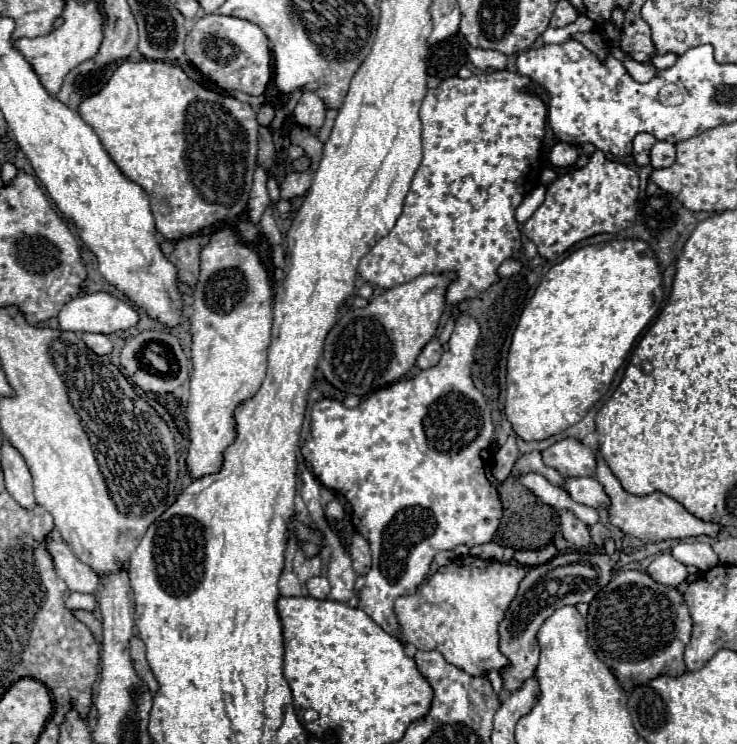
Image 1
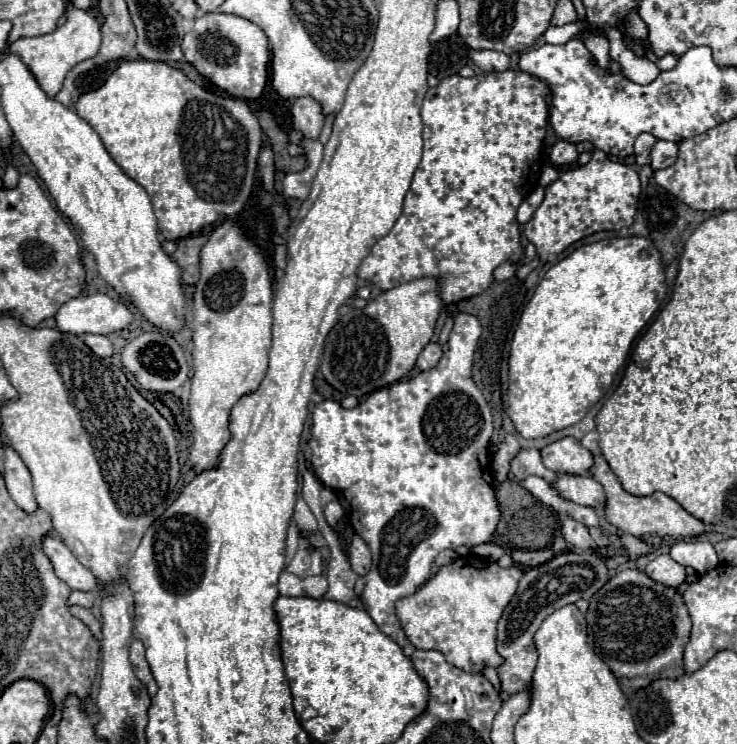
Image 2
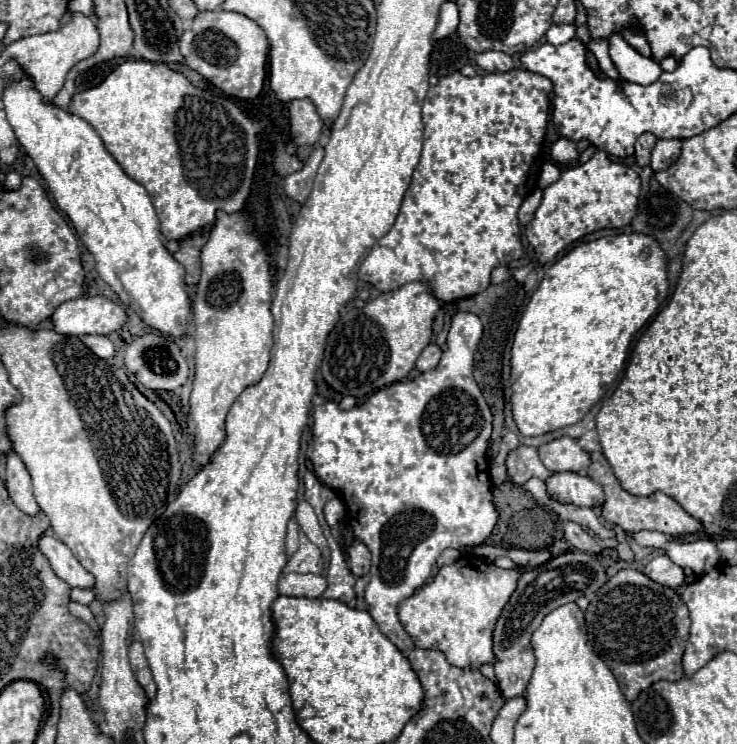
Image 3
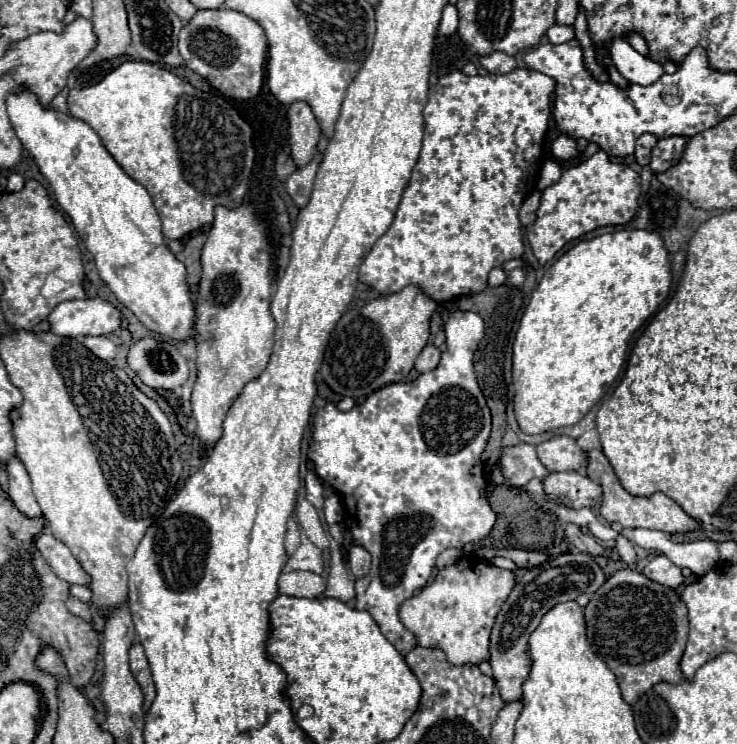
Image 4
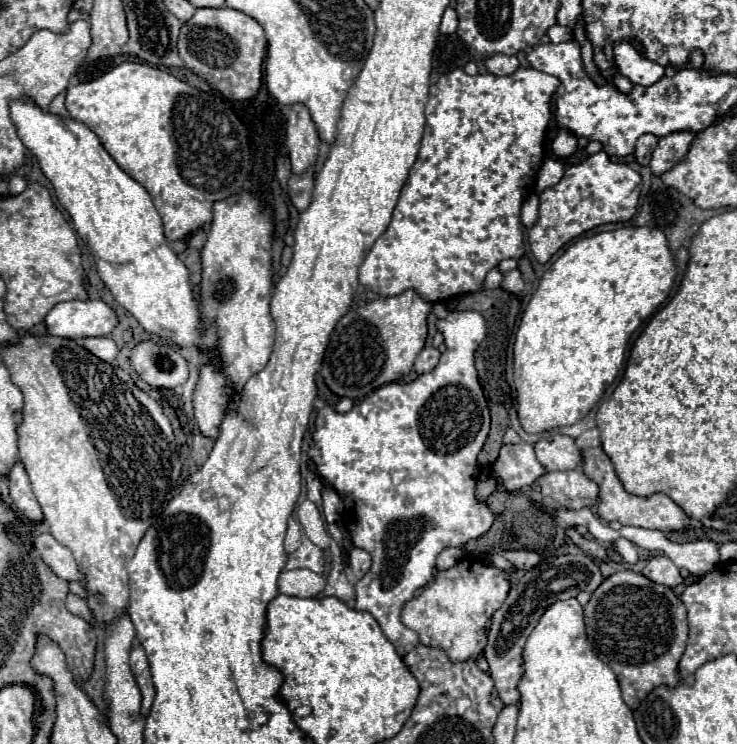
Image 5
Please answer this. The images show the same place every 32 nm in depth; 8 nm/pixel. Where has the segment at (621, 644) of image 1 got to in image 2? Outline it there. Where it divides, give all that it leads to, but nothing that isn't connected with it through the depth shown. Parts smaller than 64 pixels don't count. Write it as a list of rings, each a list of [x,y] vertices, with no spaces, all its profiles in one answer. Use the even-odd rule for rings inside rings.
[[[622,570],[610,578],[592,596],[586,622],[588,644],[608,664],[628,696],[662,676],[678,678],[684,674],[682,654],[692,628],[688,608],[674,588],[654,582],[644,572]]]

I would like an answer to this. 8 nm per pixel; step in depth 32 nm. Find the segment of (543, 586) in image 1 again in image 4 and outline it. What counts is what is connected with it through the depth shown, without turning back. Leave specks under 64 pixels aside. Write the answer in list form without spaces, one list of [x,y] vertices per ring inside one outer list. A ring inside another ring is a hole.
[[[582,552],[562,554],[554,560],[544,562],[542,566],[522,572],[516,588],[496,616],[496,624],[490,636],[490,664],[494,670],[494,682],[504,702],[512,702],[522,696],[522,684],[526,682],[532,666],[532,658],[528,654],[528,638],[538,628],[542,616],[550,612],[556,604],[576,600],[580,594],[592,596],[604,582],[606,576],[598,562],[590,554]]]

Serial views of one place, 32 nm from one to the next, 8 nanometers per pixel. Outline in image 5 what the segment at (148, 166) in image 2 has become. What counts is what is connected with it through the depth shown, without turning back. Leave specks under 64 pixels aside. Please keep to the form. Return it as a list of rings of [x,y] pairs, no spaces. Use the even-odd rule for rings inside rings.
[[[122,62],[94,82],[68,88],[66,108],[74,120],[90,126],[118,166],[148,190],[164,220],[168,240],[182,240],[212,222],[212,204],[232,194],[242,194],[246,188],[252,168],[250,132],[246,124],[222,96],[196,90],[156,66],[146,62]]]

